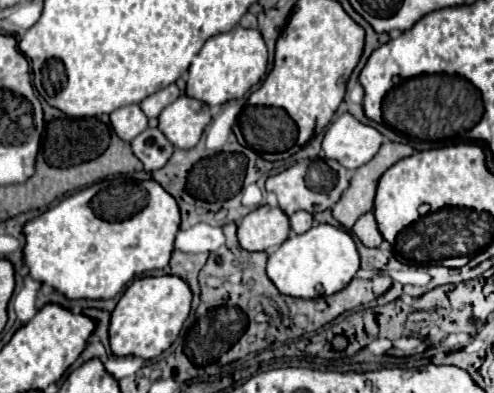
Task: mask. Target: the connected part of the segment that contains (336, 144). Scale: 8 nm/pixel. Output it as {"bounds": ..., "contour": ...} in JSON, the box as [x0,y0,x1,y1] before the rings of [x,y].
{"bounds":[322,113,384,169],"contour":[[[344,113],[326,129],[322,151],[328,159],[338,161],[346,169],[358,169],[378,153],[382,141],[384,137],[374,127]]]}

